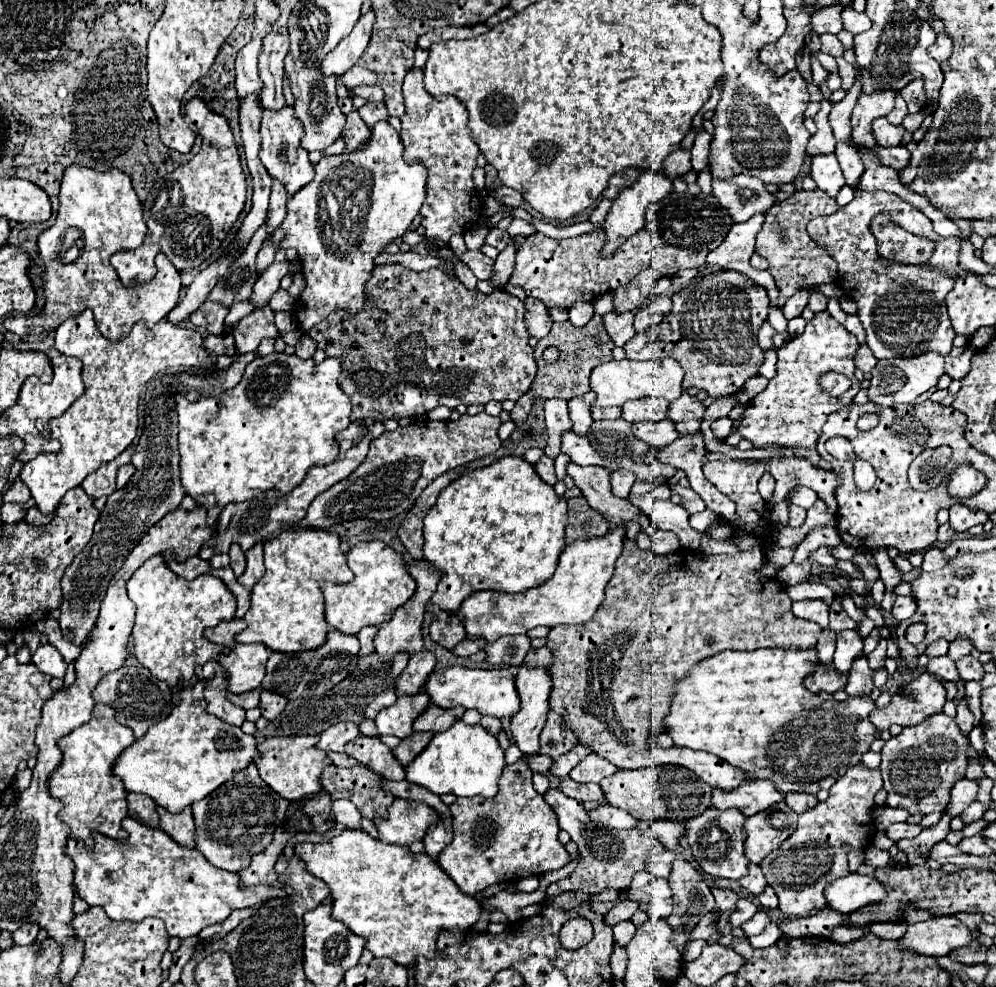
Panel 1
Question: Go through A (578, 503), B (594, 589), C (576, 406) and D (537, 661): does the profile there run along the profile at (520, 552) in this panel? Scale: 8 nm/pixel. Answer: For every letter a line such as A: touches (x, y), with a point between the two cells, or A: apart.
A: touches (566, 521)
B: touches (518, 592)
C: apart
D: apart

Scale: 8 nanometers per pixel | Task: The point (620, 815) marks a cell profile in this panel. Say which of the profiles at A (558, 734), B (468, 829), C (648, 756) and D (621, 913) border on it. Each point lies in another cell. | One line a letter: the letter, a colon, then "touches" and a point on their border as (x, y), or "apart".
A: apart
B: apart
C: apart
D: apart

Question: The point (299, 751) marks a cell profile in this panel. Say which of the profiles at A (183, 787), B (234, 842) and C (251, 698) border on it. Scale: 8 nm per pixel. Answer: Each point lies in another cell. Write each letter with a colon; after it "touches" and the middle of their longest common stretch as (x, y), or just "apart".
A: touches (257, 751)
B: touches (269, 785)
C: apart

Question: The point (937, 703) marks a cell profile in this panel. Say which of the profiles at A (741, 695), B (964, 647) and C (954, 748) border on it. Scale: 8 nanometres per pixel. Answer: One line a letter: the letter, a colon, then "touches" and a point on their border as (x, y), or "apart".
A: touches (871, 721)
B: apart
C: touches (922, 721)

